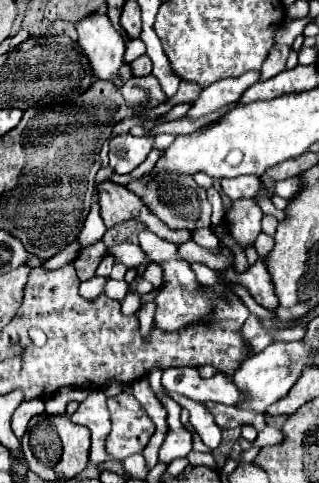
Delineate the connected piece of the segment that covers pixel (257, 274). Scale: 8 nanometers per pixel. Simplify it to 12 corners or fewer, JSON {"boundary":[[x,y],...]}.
{"boundary":[[256,260],[246,272],[216,272],[222,281],[248,288],[264,308],[274,310],[278,298],[266,264]]}

